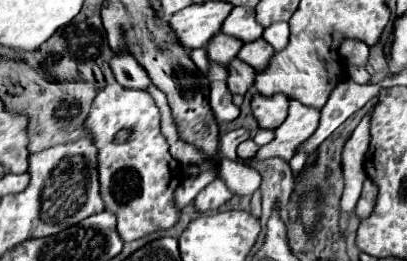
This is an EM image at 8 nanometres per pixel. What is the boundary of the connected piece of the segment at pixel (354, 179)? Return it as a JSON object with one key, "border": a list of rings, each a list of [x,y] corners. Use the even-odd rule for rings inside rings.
{"border":[[[375,106],[361,118],[359,126],[355,128],[355,132],[351,134],[351,138],[347,140],[347,144],[343,148],[343,180],[345,180],[345,188],[343,188],[343,196],[341,196],[343,210],[355,208],[357,196],[361,194],[361,184],[367,178],[365,170],[363,170],[363,158],[369,148],[369,124],[371,124],[373,110],[375,110]]]}

